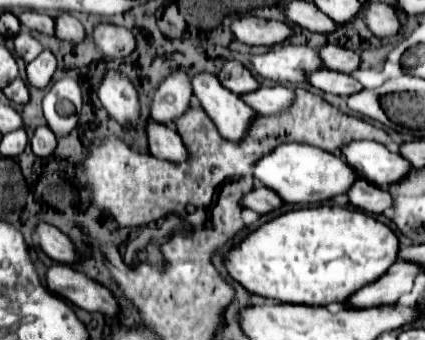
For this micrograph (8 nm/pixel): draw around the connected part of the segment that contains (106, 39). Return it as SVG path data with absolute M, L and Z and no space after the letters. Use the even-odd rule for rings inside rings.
M99 24L93 32L95 44L109 58L125 58L135 50L135 36L127 28L113 24Z

